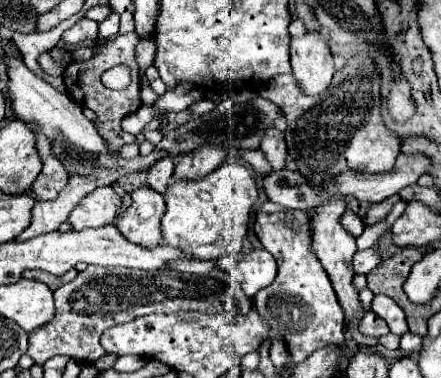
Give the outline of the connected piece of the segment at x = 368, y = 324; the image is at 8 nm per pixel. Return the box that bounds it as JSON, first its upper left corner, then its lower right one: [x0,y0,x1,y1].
[359,311,389,335]

